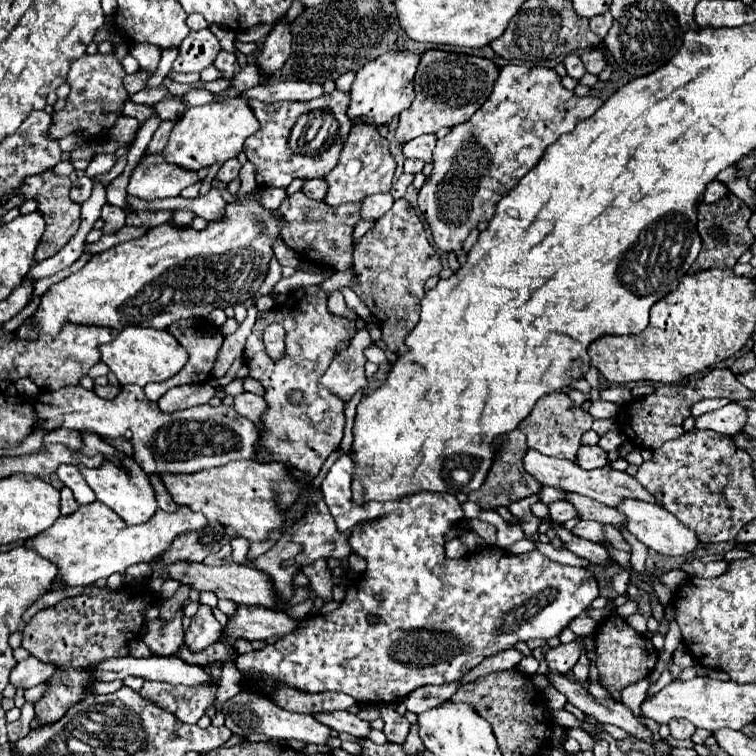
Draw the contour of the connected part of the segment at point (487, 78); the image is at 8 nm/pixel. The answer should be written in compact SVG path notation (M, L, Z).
M443 50L425 52L421 56L421 64L415 74L417 96L413 104L399 114L399 126L395 130L397 142L407 144L409 140L421 134L435 134L443 126L453 128L461 122L467 122L489 98L497 74L499 68L489 58L443 52Z

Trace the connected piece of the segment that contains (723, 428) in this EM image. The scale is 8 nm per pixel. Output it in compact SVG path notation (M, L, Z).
M729 402L727 406L719 408L715 412L699 416L695 422L695 428L709 428L719 434L733 436L743 430L745 420L747 420L747 408L737 402Z

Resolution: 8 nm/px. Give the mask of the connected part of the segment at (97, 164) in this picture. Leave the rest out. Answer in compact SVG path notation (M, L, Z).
M97 154L93 156L89 168L85 170L85 174L89 178L95 178L95 176L101 176L101 174L107 174L115 164L115 154Z

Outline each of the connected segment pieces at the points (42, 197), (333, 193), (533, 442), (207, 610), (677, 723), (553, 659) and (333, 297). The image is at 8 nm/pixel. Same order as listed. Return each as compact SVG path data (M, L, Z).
M47 170L39 176L29 176L23 186L19 186L17 192L25 194L25 198L35 198L39 202L39 212L45 216L45 232L43 232L43 238L37 246L37 252L35 252L35 260L45 260L53 254L57 254L67 242L69 238L75 236L75 232L79 230L77 226L81 224L81 206L75 204L71 198L69 198L69 190L71 190L71 180L67 176L55 176L53 170Z
M371 124L353 126L349 132L349 138L343 144L343 152L337 166L325 176L329 184L325 202L331 206L339 206L345 202L361 202L367 196L377 192L389 192L393 186L395 168L397 168L397 162L389 150L387 138L383 138L377 132L377 128L371 128Z
M551 392L551 396L543 396L543 400L535 404L531 416L527 416L523 424L519 424L519 430L525 432L529 448L535 448L547 456L565 458L565 460L575 462L577 450L581 446L581 436L585 430L591 428L591 424L593 424L591 414L583 412L577 404L573 404L573 400L567 394Z
M201 604L197 614L191 618L191 626L185 632L185 644L193 650L199 652L207 648L209 644L217 642L221 636L221 624L213 616L213 608Z
M671 720L669 722L671 728L671 736L673 738L691 738L695 734L695 726L689 720Z
M569 642L569 644L559 644L555 648L549 648L545 652L545 662L547 662L547 666L551 670L565 674L577 664L579 656L581 656L579 644L577 642Z
M331 292L331 294L329 294L329 298L327 298L327 308L329 308L329 312L331 312L333 316L347 318L347 320L351 320L351 322L357 322L357 318L359 318L357 312L345 304L345 298L343 298L341 292Z

